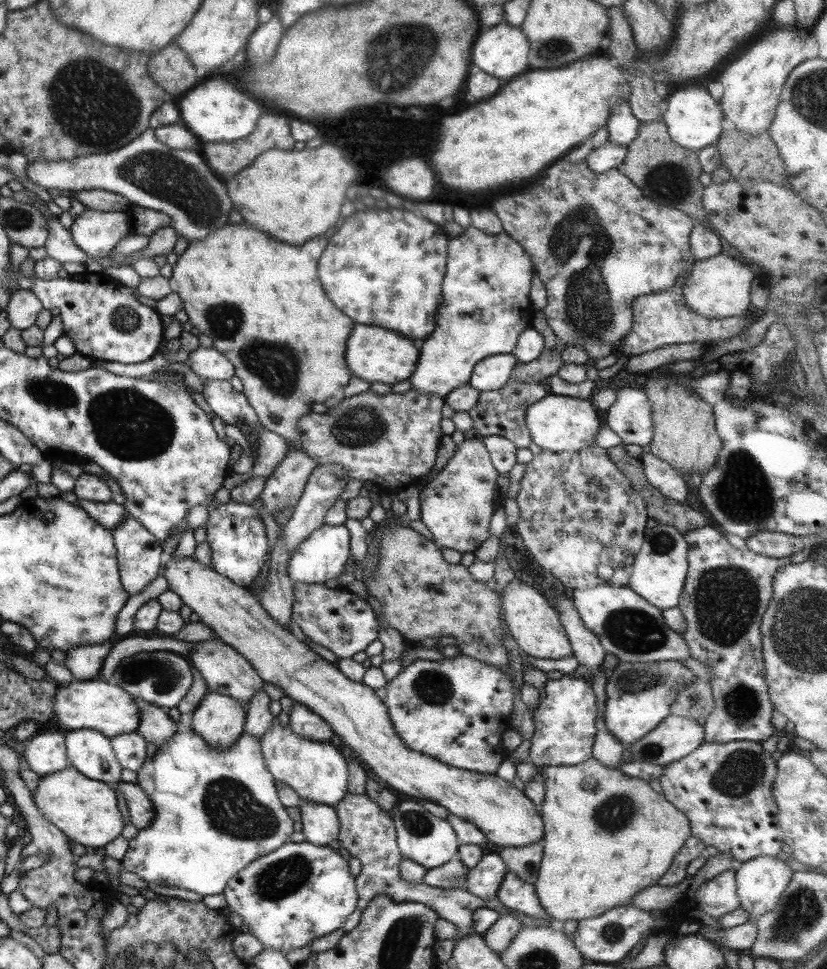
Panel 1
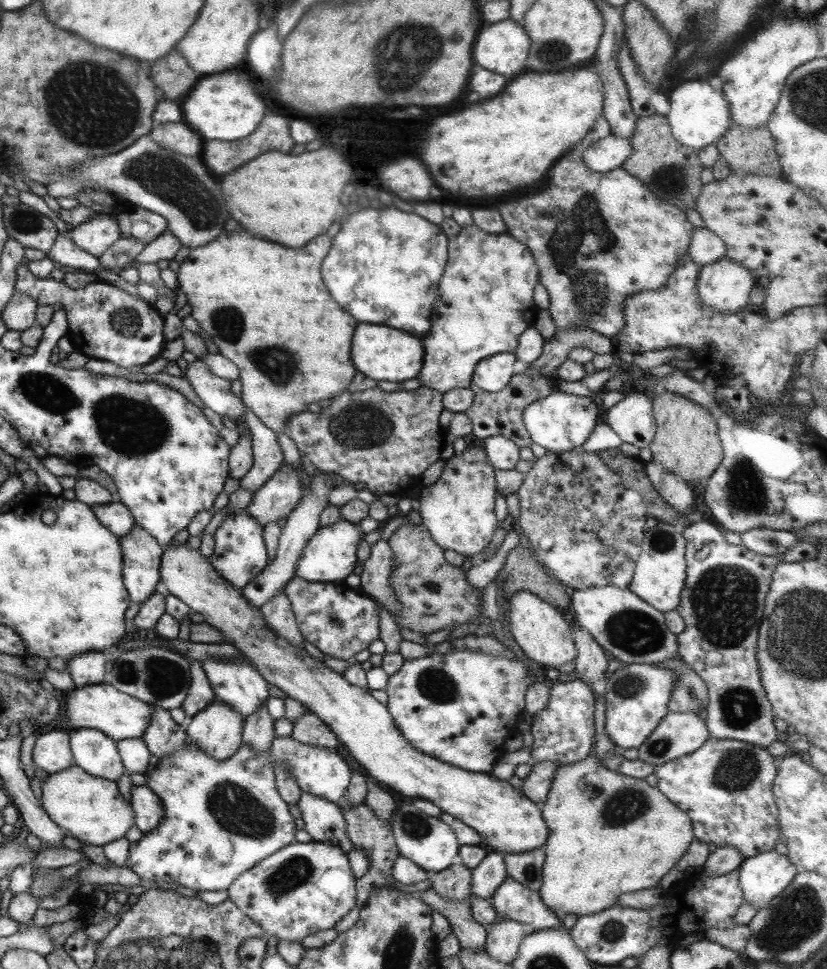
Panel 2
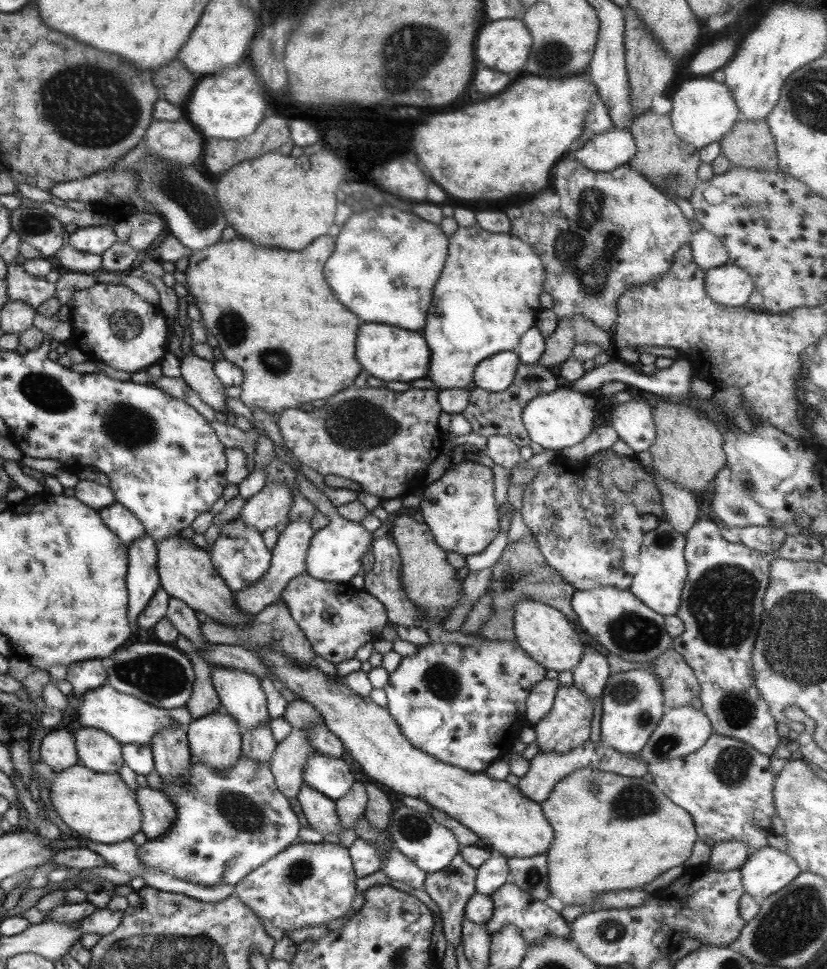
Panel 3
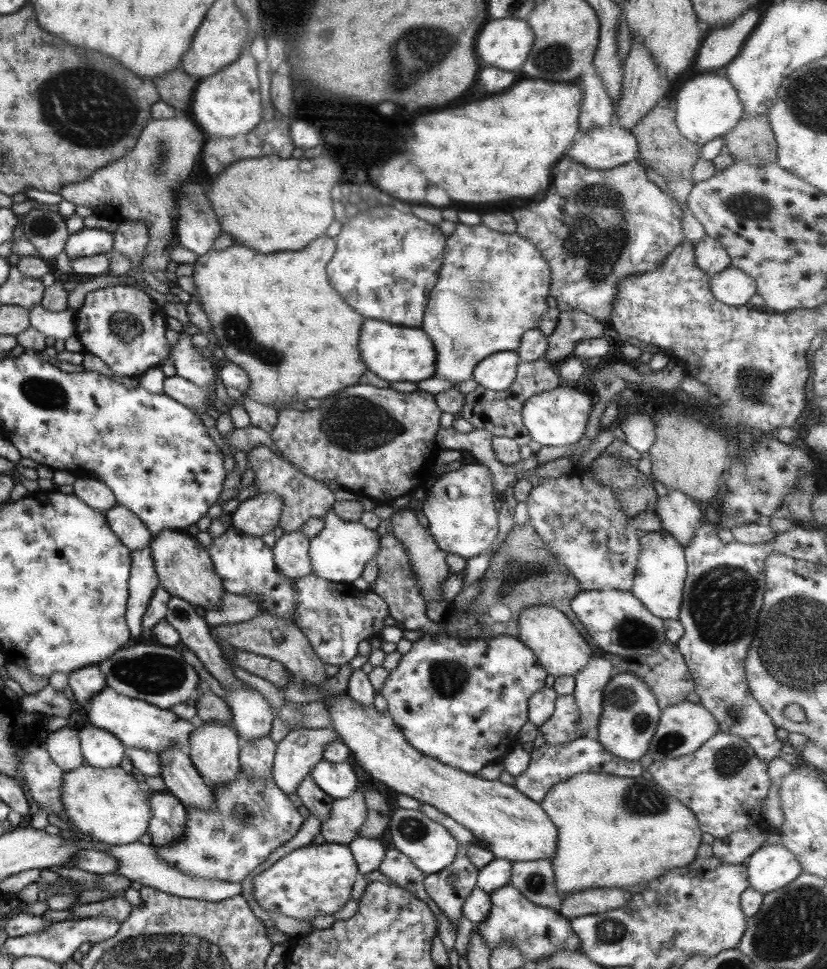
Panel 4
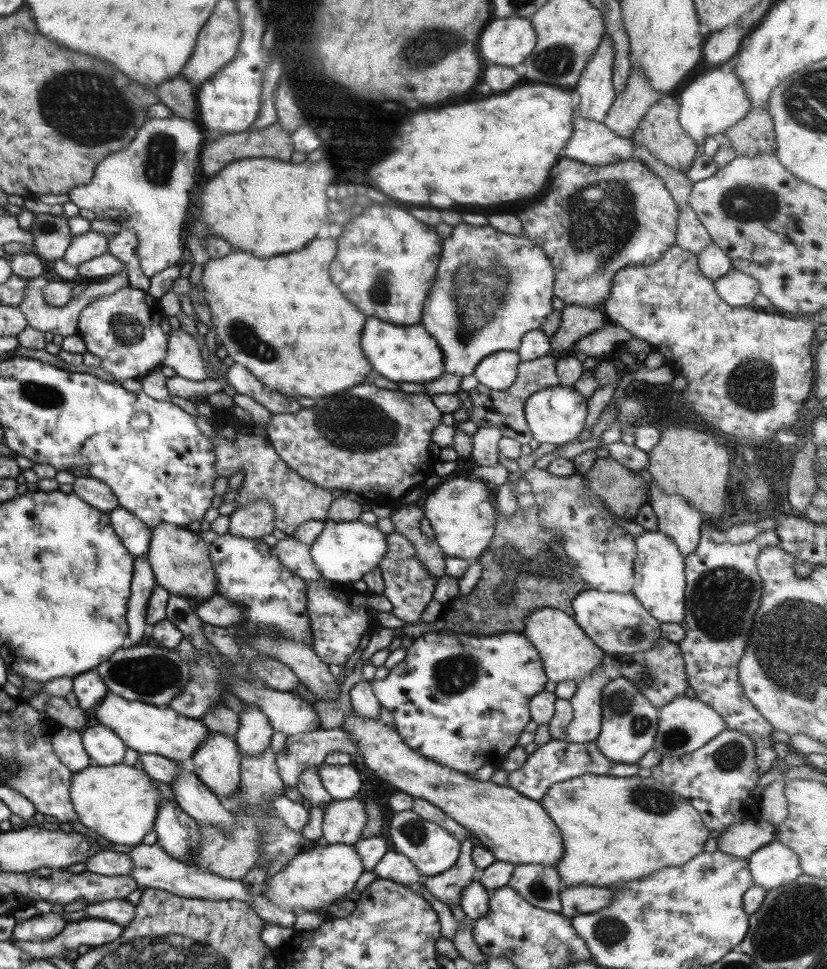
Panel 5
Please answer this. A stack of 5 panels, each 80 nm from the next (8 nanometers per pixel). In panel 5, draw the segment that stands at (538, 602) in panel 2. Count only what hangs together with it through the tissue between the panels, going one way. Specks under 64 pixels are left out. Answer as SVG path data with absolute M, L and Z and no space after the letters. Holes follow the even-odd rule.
M545 607L532 610L523 619L523 624L521 634L537 651L546 679L556 684L570 680L581 682L583 678L591 676L591 672L597 668L597 665L602 664L605 658L605 654L579 628L572 617L556 608Z

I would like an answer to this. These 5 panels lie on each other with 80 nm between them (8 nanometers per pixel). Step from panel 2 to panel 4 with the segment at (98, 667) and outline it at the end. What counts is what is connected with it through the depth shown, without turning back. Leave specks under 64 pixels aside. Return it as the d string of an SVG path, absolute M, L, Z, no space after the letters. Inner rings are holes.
M97 665L73 670L71 674L68 674L67 683L73 693L74 700L81 706L86 704L91 696L99 694L103 688L106 688L103 674Z

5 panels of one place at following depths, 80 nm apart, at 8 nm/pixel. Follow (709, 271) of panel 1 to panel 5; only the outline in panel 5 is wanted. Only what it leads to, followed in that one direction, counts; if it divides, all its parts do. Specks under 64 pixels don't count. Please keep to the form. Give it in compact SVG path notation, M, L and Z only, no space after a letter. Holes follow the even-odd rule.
M733 268L712 283L719 299L733 307L746 307L759 292L758 282L754 278Z

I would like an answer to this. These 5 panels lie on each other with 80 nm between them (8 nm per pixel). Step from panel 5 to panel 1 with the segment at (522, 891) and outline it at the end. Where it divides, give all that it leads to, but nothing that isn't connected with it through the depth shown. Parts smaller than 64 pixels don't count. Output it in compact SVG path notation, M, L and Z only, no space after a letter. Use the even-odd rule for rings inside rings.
M537 841L525 846L503 847L498 853L505 864L506 872L515 873L526 883L534 884L542 857L542 843Z

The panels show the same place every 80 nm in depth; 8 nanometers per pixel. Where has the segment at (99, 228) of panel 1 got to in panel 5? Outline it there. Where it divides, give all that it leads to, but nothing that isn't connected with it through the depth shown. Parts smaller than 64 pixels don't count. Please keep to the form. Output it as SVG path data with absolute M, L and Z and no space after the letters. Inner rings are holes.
M85 232L80 236L72 236L67 250L63 253L62 260L76 267L82 262L91 260L96 256L107 253L107 242L110 238L97 232Z

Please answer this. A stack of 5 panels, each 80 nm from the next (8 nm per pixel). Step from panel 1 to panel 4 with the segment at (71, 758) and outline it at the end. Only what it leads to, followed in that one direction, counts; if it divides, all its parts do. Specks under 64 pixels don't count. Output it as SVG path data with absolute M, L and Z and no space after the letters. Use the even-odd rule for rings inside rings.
M88 725L77 734L83 764L107 769L119 766L123 760L125 747L109 732Z

